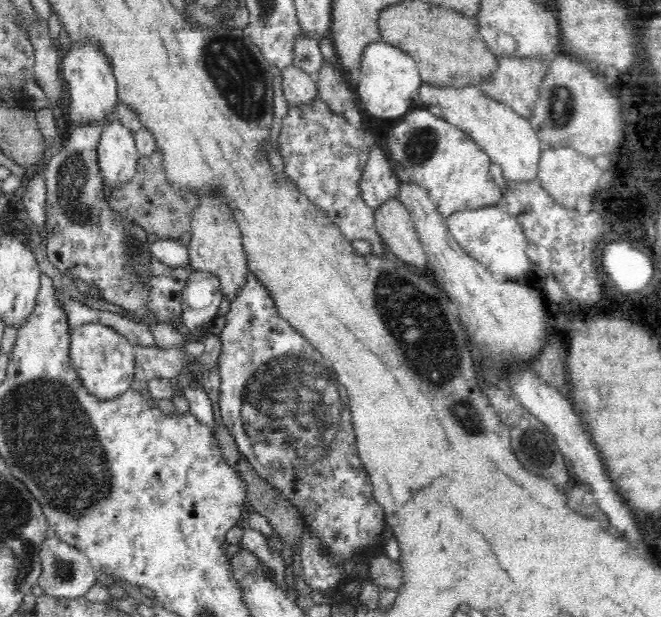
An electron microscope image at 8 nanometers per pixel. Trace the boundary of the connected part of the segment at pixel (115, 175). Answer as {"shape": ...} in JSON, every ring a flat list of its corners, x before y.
{"shape":[[116,116,111,121,105,126,98,144,98,161,104,184,114,188,135,173,139,154,134,132,123,126]]}

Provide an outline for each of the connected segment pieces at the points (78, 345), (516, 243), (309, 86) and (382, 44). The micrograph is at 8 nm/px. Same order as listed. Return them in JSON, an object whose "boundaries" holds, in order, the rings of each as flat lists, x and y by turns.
{"boundaries":[[[100,322,71,328,71,361,84,385,97,398,109,399,130,390,135,376,133,345,116,330]],[[504,204,486,205,475,209,458,209,445,218,452,236,460,246,480,261,498,282,518,282,530,286,530,275,534,265,526,251,528,239,517,220,505,209]],[[293,64,281,70,282,88,289,105,309,103,317,96,317,82]],[[382,40,368,44,356,77,357,94,368,114,382,116,382,118,404,116,412,109,414,96,424,83,416,61,404,51]]]}

